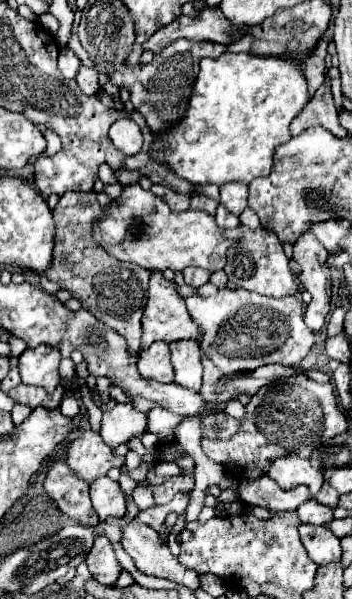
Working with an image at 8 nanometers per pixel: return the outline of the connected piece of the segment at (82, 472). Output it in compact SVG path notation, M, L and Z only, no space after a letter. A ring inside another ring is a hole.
M86 431L70 443L66 463L76 477L92 483L98 477L104 477L112 467L120 469L124 465L124 457L116 457L98 433Z

